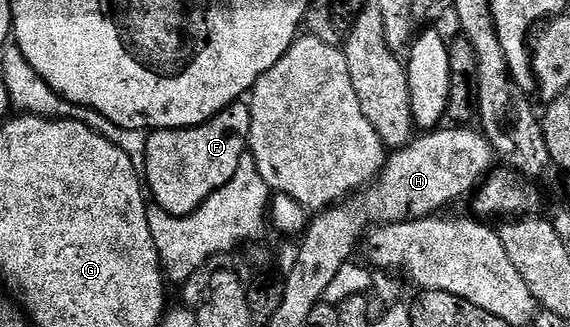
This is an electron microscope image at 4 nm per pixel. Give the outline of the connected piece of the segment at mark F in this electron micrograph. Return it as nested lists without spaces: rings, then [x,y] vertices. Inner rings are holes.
[[[237,101],[213,119],[197,127],[156,129],[147,136],[142,175],[155,206],[171,215],[192,215],[214,192],[222,189],[238,173],[238,165],[246,157],[250,144],[252,109],[247,102]]]

